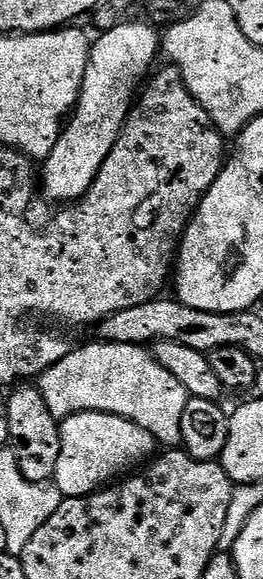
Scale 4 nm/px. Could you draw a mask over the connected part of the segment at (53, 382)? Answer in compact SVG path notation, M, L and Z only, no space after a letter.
M97 343L75 348L60 363L48 367L40 378L43 393L71 393L74 397L90 397L89 412L120 415L152 434L162 447L182 445L180 423L184 407L191 396L186 388L154 358L149 348L141 345Z

